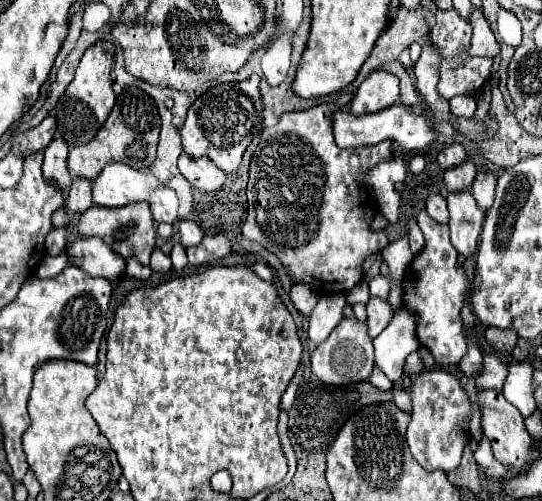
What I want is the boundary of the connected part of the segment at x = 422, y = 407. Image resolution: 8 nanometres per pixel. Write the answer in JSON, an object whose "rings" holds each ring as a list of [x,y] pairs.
{"rings":[[[442,367],[424,369],[410,385],[412,397],[412,421],[406,431],[406,439],[414,459],[426,471],[452,471],[460,465],[464,445],[470,441],[470,419],[472,419],[472,401],[470,395],[464,391],[460,377],[456,371],[448,371]]]}

